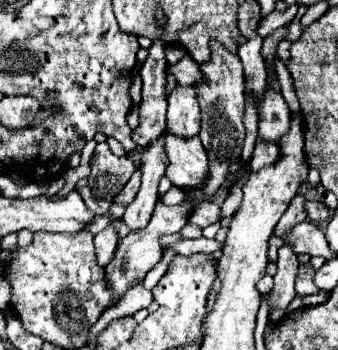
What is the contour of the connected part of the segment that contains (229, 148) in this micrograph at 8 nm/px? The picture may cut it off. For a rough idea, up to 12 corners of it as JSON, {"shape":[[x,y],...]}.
{"shape":[[210,40],[196,84],[200,140],[210,174],[196,200],[208,200],[240,162],[246,128],[244,68]]}

